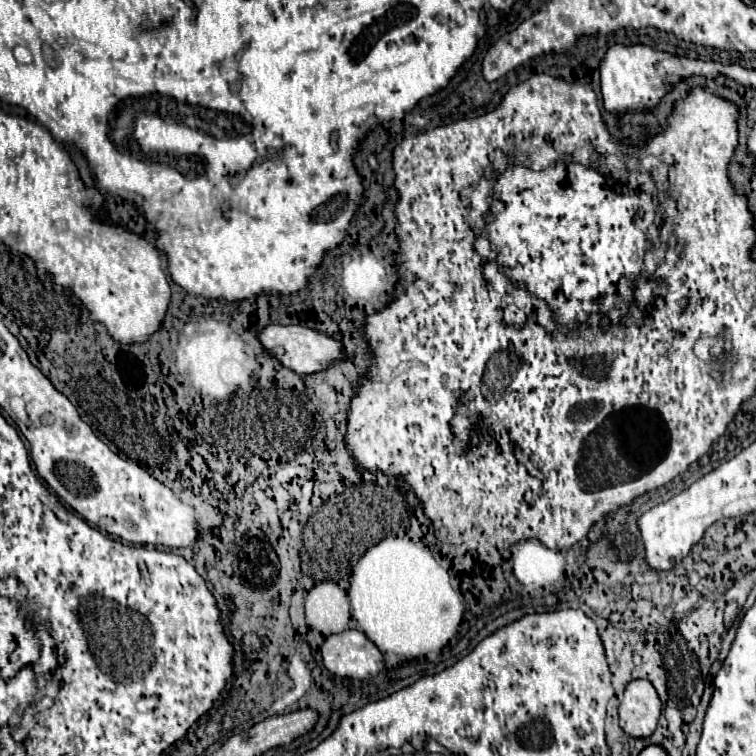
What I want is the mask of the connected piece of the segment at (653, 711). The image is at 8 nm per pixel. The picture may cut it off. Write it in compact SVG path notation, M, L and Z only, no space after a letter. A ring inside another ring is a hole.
M633 680L619 704L619 726L631 738L649 738L661 716L661 700L649 680Z

